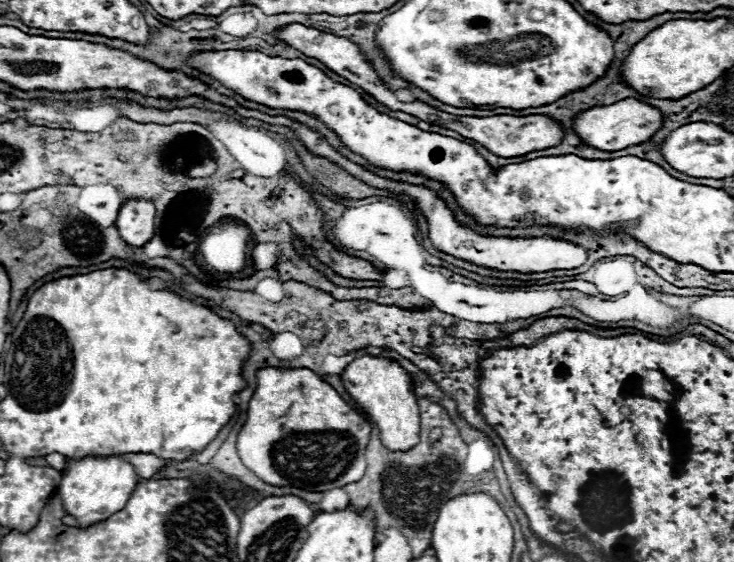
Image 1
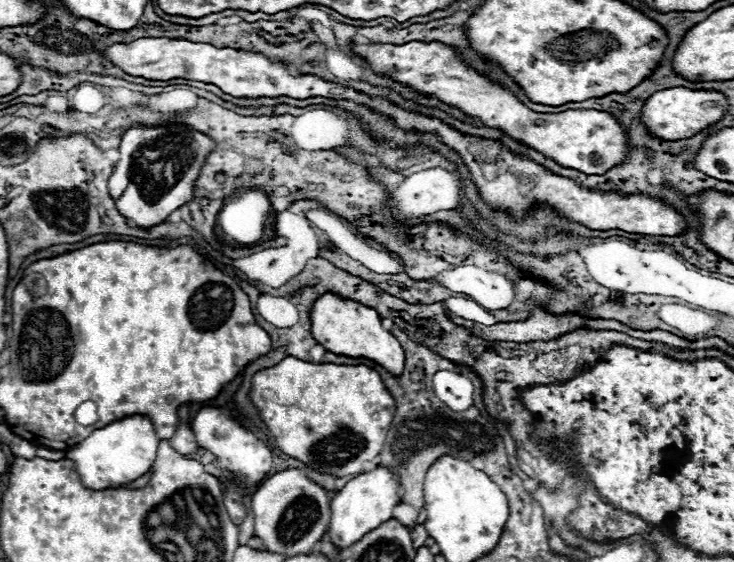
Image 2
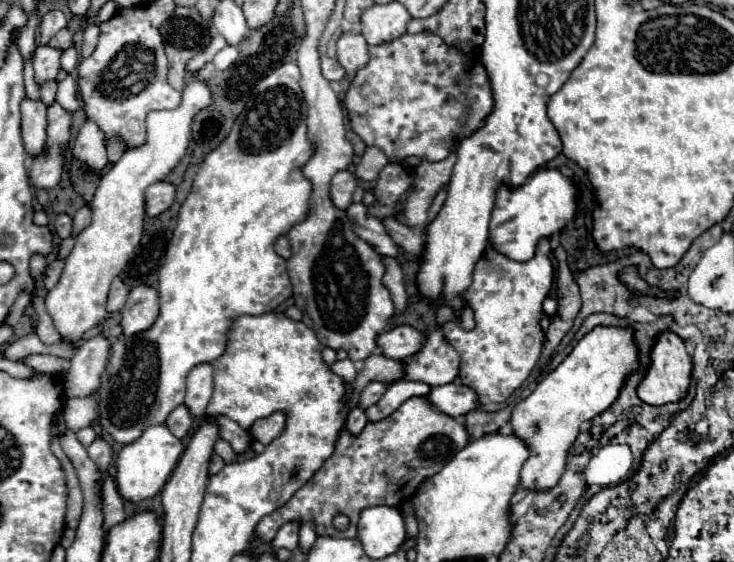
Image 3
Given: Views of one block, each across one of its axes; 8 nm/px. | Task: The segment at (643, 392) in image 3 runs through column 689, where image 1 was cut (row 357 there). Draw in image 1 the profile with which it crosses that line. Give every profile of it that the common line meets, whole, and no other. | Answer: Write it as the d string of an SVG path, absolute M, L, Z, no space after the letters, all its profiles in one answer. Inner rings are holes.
M368 352L358 354L342 372L344 388L356 400L358 408L380 428L382 444L390 450L408 450L418 444L420 414L414 394L412 376L394 360L384 356L372 356Z

